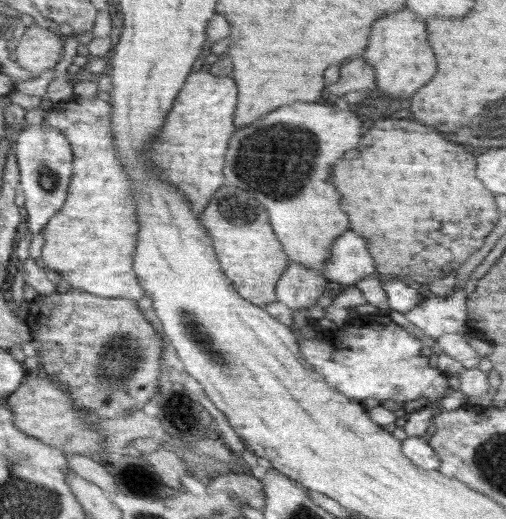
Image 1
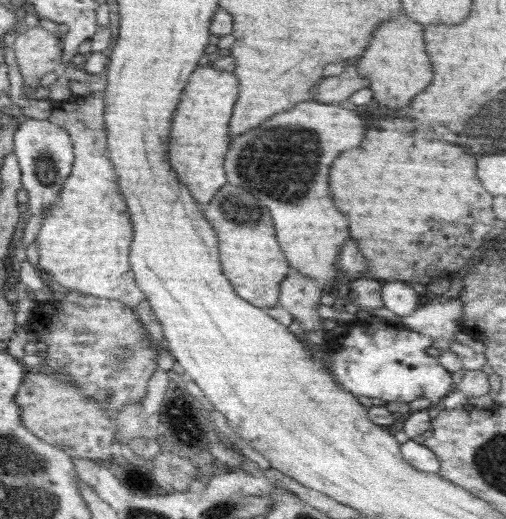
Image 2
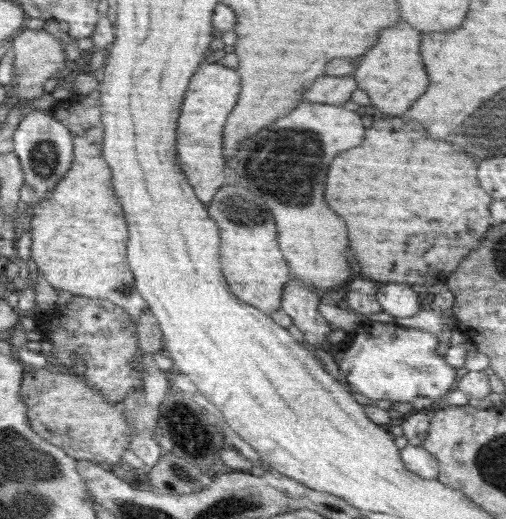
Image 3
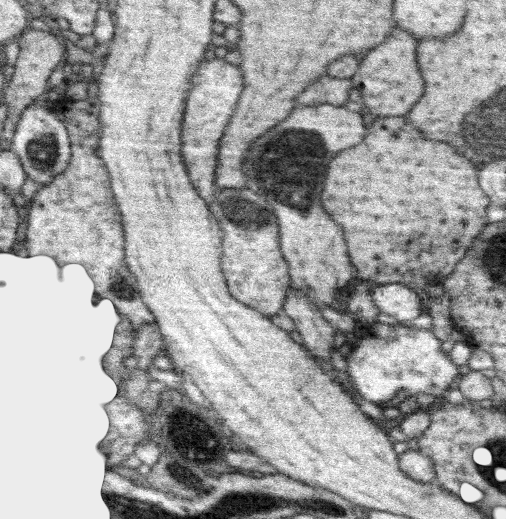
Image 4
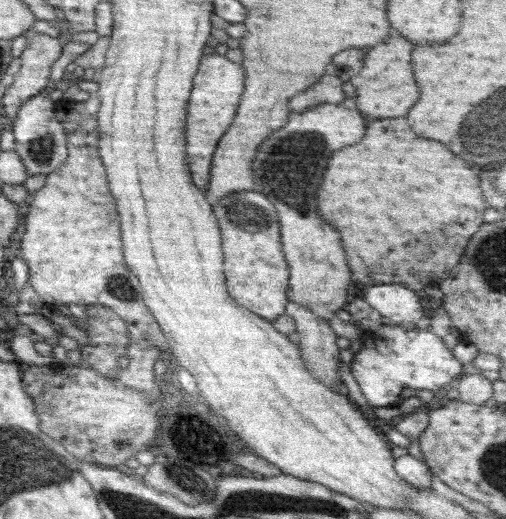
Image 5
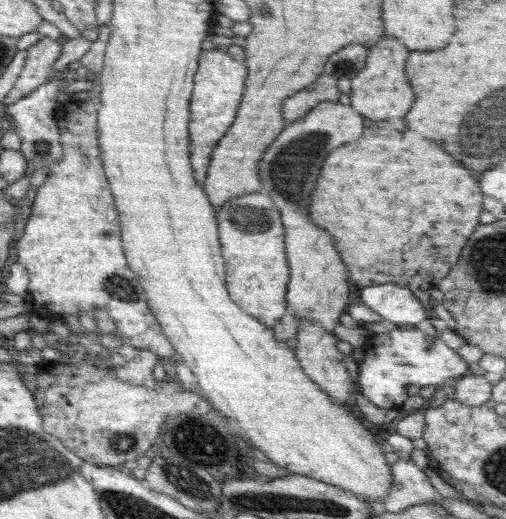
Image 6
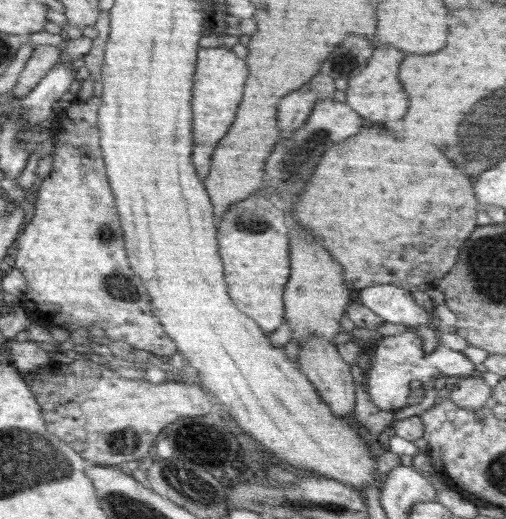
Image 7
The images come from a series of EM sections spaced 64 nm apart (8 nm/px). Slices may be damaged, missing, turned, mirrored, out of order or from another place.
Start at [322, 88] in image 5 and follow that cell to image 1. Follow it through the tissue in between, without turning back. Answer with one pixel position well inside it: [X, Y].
[357, 75]

